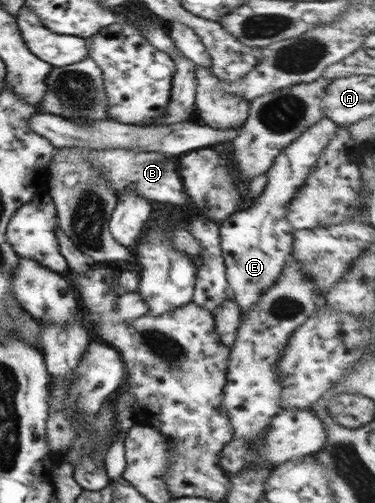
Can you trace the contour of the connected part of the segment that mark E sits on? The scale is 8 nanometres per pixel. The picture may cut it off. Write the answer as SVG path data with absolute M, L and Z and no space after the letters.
M322 117L285 146L265 172L266 187L254 206L231 214L219 223L221 253L226 267L230 292L241 308L242 317L258 302L264 290L269 289L282 274L286 261L293 254L295 228L287 221L287 206L296 192L307 181L317 165L319 154L334 138L338 125L328 117Z

